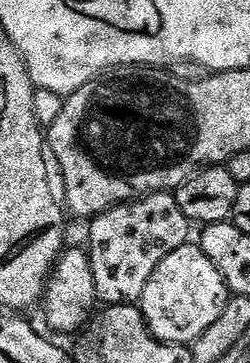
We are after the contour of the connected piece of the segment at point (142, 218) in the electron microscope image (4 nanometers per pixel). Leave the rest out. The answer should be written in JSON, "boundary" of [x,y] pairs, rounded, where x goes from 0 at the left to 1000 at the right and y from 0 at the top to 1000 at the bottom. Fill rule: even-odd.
{"boundary":[[[604,529],[588,540],[540,551],[508,551],[452,573],[368,598],[356,617],[356,678],[348,697],[360,716],[364,752],[376,755],[388,826],[408,840],[548,837],[572,799],[588,799],[588,777],[604,777],[604,755],[620,755],[620,733],[684,700],[684,689],[716,689],[716,678],[760,669],[756,628],[764,612],[716,579],[716,556],[692,529]]]}

